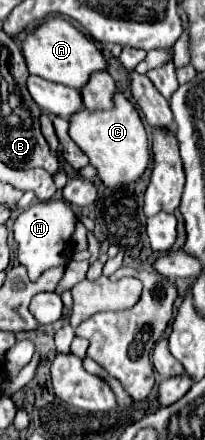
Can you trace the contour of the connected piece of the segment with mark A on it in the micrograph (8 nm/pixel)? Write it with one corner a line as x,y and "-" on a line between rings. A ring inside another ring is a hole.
58,16
46,18
32,32
28,32
28,36
22,40
20,50
22,50
22,56
26,60
30,74
36,74
44,80
58,82
58,84
64,84
70,88
82,88
92,72
106,68
106,60
104,60
102,52
94,46
94,42
90,38
86,38
70,22
66,22
64,18
58,18

